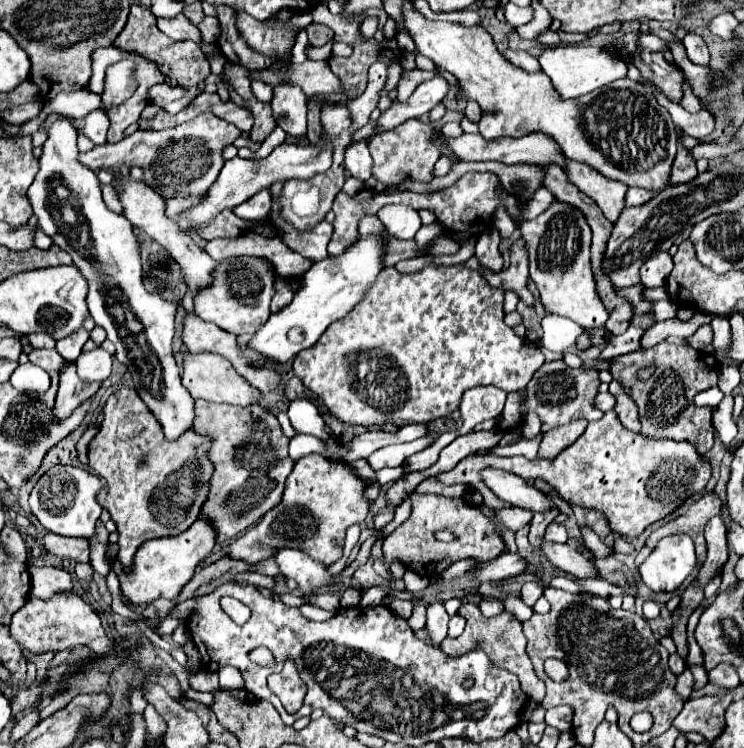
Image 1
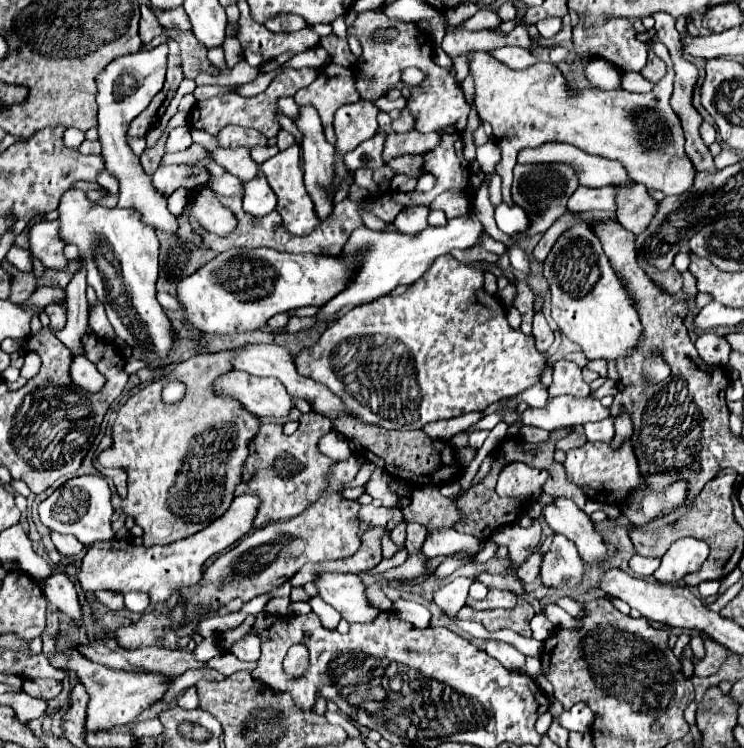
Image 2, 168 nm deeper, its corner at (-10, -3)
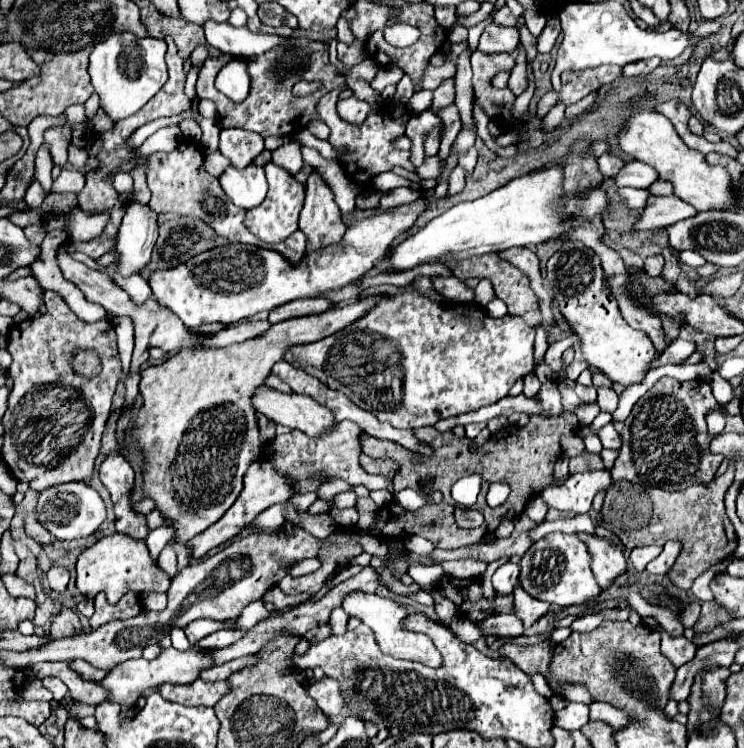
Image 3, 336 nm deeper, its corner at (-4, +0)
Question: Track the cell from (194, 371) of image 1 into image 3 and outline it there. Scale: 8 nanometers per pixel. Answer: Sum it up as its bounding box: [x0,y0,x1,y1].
[251,384,335,436]

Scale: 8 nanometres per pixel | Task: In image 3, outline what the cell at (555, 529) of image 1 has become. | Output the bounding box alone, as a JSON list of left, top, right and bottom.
[519,532,601,608]

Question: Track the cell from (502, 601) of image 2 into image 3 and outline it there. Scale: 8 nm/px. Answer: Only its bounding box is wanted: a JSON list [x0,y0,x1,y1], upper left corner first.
[493,562,519,596]

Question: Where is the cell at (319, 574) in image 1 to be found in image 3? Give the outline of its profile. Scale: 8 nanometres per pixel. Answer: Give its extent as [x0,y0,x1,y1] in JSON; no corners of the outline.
[341,592,441,666]

